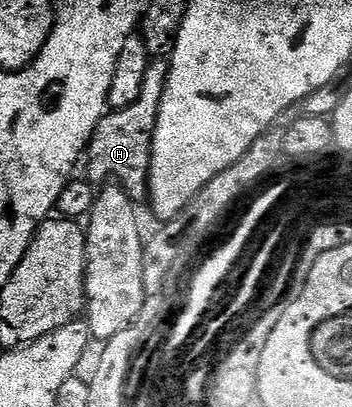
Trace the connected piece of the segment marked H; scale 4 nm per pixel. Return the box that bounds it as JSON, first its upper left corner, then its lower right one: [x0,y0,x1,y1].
[87,58,168,201]

